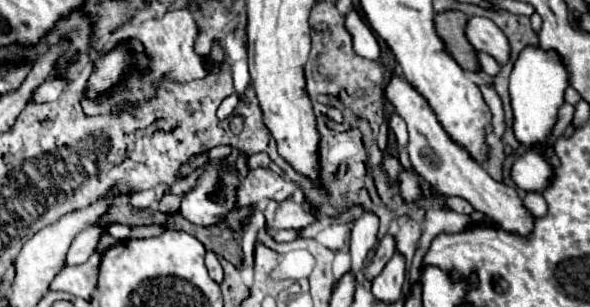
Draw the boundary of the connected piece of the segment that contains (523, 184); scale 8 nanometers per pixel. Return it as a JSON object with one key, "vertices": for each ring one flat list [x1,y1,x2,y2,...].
{"vertices":[[526,152,512,166,512,178,518,188,526,192,542,192,552,176,552,166,542,158,540,152]]}

